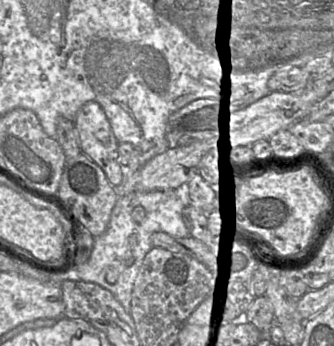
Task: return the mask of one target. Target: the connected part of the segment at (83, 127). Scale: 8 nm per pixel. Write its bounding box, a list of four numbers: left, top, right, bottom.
[74,102,123,186]

